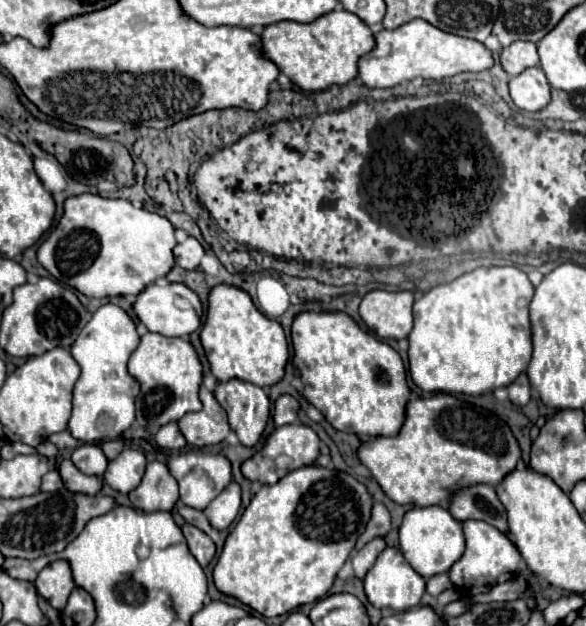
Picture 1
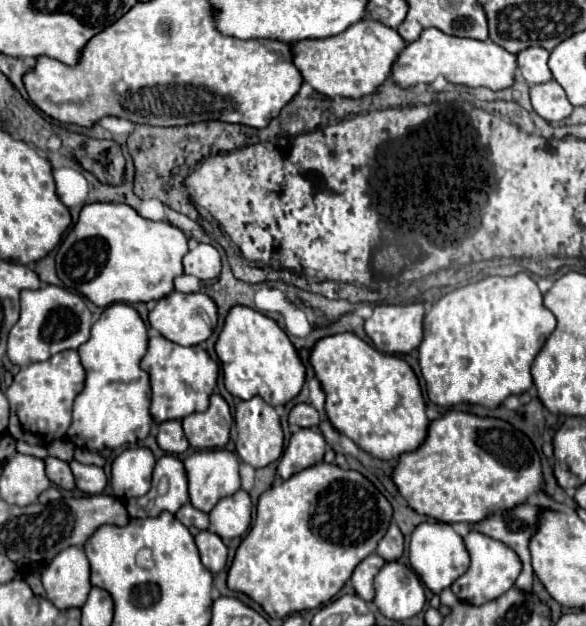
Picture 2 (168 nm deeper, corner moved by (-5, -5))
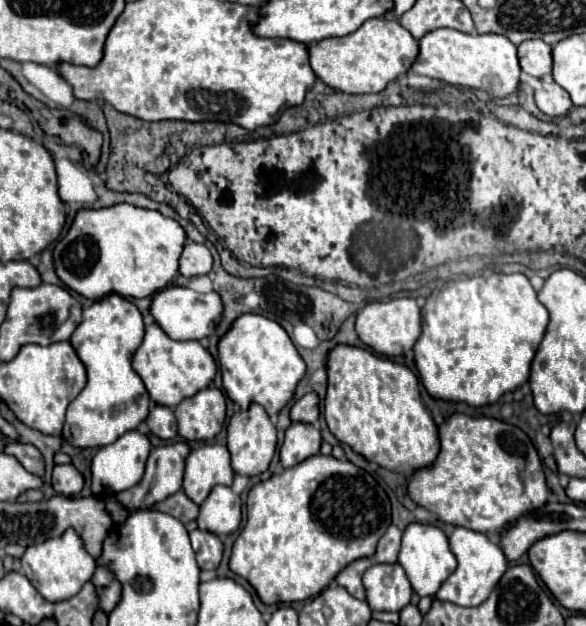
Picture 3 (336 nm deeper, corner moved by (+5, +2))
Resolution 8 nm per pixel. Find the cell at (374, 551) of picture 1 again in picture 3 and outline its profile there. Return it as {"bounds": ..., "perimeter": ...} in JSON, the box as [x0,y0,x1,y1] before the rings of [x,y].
{"bounds":[336,557,372,601],"perimeter":[[[362,557],[362,559],[356,559],[354,563],[350,563],[348,567],[344,567],[336,581],[338,585],[342,585],[352,597],[364,601],[366,599],[366,591],[364,591],[364,585],[362,585],[362,573],[372,565],[372,561],[368,557]]]}

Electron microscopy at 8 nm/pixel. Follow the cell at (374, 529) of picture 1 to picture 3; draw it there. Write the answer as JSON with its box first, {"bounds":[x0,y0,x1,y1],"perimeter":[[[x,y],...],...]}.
{"bounds":[372,525,402,563],"perimeter":[[[390,525],[386,533],[380,537],[378,549],[372,559],[376,563],[396,563],[398,551],[400,551],[400,537],[402,537],[402,531],[396,525]]]}

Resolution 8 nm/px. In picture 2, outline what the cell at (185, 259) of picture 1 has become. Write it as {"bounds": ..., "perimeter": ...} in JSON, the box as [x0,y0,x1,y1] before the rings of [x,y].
{"bounds":[184,244,220,280],"perimeter":[[[196,244],[184,256],[184,272],[194,274],[200,280],[212,280],[220,274],[220,254],[210,244]]]}

